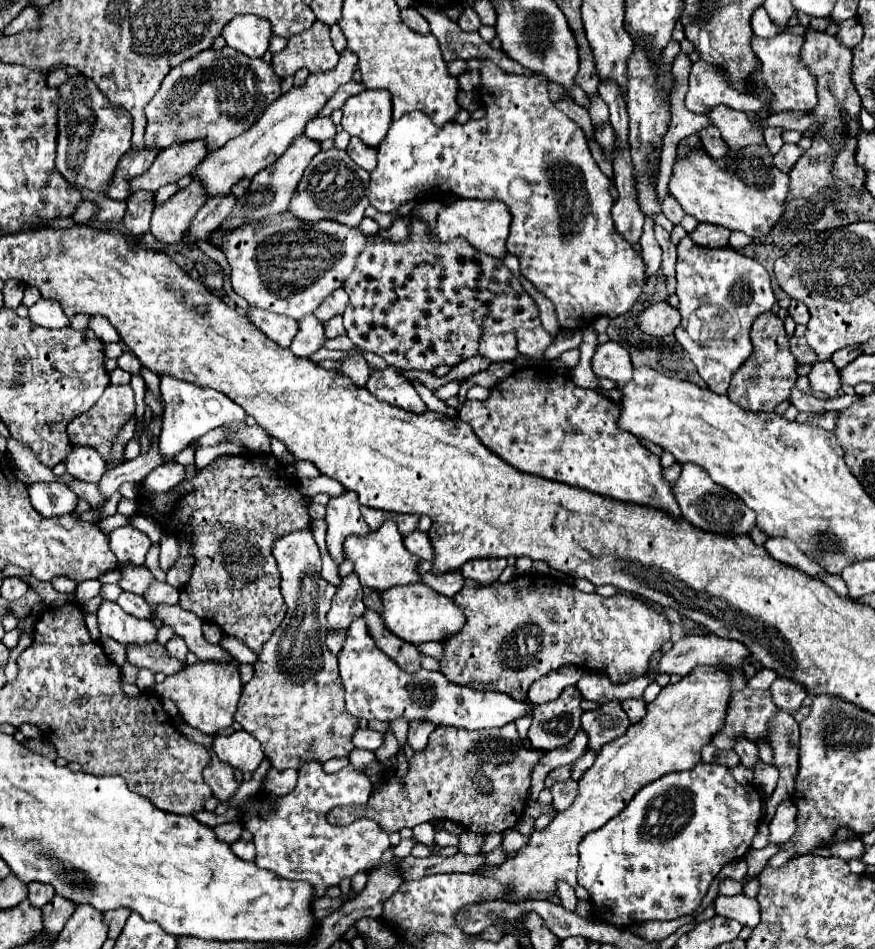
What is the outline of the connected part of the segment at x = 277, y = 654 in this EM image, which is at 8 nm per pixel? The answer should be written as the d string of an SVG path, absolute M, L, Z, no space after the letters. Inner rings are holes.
M304 529L280 537L272 553L282 573L282 597L288 611L282 625L262 647L254 677L244 685L234 719L260 741L272 767L298 771L306 761L326 763L334 757L348 757L354 749L352 735L358 729L358 719L346 711L338 661L324 643L326 613L336 587L320 575L322 557L312 531Z

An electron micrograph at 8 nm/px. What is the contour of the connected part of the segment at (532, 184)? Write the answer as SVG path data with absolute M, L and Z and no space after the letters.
M482 61L482 71L480 71L480 79L482 79L482 87L480 87L480 99L482 103L486 105L486 117L480 119L480 121L474 121L470 119L468 123L460 125L460 123L448 123L444 125L442 129L436 127L430 117L426 117L426 113L422 111L412 111L412 113L406 113L404 117L400 117L398 121L392 123L388 135L384 137L382 145L378 145L378 165L376 169L370 173L370 205L382 213L394 213L398 211L400 205L408 203L408 201L424 201L428 197L428 193L452 193L452 195L458 195L462 199L484 199L484 201L502 201L506 203L506 207L512 211L514 215L514 233L508 235L508 243L506 243L506 249L508 253L514 253L520 261L520 271L522 275L540 291L544 293L556 307L556 313L558 313L558 319L560 319L560 325L564 329L580 329L582 327L582 321L584 325L592 323L596 317L600 315L610 315L610 317L618 317L618 315L624 315L632 309L632 305L636 303L636 299L640 297L642 293L642 287L644 287L644 263L642 263L642 257L640 253L636 253L632 249L630 243L626 243L622 239L622 235L614 229L614 221L610 217L610 209L612 209L612 197L608 193L610 189L610 179L600 171L598 163L594 161L590 149L588 149L588 143L586 143L586 137L584 137L584 131L580 129L578 123L574 123L570 117L566 117L560 109L554 107L554 103L548 99L548 81L544 75L532 75L532 77L520 77L520 75L508 75L504 73L502 69L498 69L492 61Z

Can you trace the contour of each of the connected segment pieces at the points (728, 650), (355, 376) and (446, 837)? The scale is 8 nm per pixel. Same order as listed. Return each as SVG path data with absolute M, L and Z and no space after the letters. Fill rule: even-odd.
M708 635L708 637L682 637L678 643L674 643L674 647L666 653L662 653L662 659L658 661L656 667L650 667L646 671L646 675L650 679L656 679L658 675L662 673L668 673L668 675L688 675L696 665L714 665L718 667L720 663L724 665L732 665L732 671L730 671L730 677L732 677L732 689L742 689L746 685L746 679L744 679L744 673L742 673L742 663L744 659L748 657L748 649L738 643L738 641L732 641L732 639L722 639L722 637L716 637L716 635Z
M350 353L350 357L346 361L342 361L342 373L348 375L356 385L366 385L370 371L368 371L368 363L360 353Z
M434 823L434 829L436 829L436 835L434 835L436 845L440 845L440 847L458 845L458 837L456 837L456 835L452 835L452 833L448 833L446 829L442 829L442 825L440 825L440 823Z

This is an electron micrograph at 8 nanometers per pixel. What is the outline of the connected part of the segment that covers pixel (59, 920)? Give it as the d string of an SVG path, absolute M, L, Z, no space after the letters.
M54 897L42 911L44 911L44 929L48 933L60 933L70 915L74 913L76 905L72 901L66 901L66 897Z

